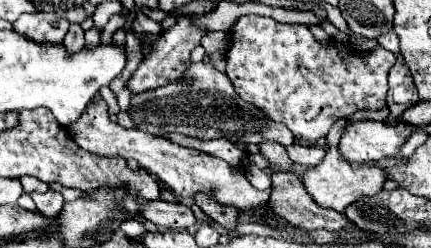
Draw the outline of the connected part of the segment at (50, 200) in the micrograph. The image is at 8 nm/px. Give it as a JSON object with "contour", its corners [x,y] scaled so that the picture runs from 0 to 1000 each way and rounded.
{"contour":[[[111,766],[111,774],[102,774],[102,782],[79,774],[79,782],[74,782],[74,806],[84,815],[88,847],[93,847],[97,863],[107,863],[111,879],[130,879],[130,871],[144,855],[144,831],[148,831],[144,782],[139,782],[139,774],[121,774],[121,766]]]}

